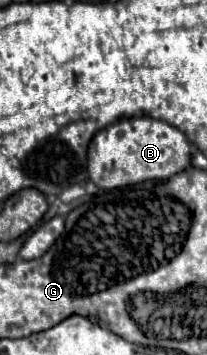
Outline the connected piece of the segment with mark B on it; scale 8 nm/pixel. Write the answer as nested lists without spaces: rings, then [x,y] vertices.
[[[150,117],[120,119],[94,135],[88,145],[88,175],[100,189],[114,189],[146,179],[168,179],[190,165],[190,143],[176,127]]]

